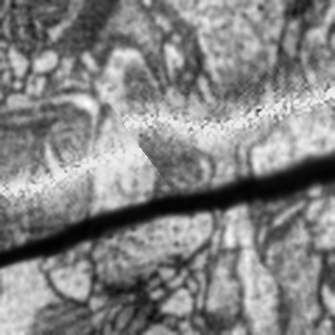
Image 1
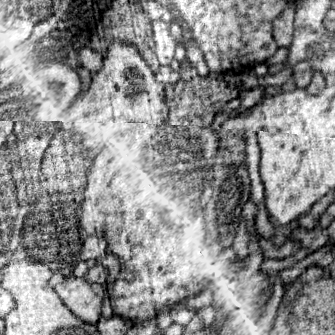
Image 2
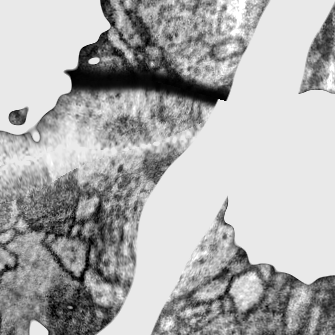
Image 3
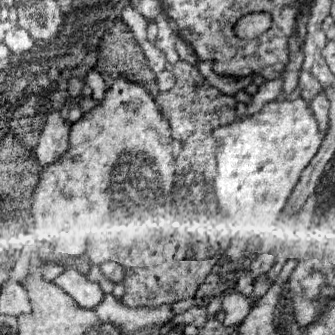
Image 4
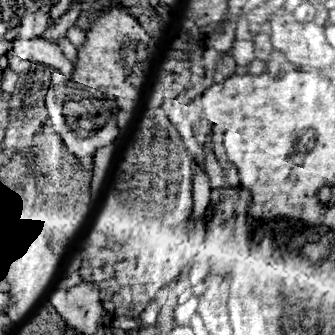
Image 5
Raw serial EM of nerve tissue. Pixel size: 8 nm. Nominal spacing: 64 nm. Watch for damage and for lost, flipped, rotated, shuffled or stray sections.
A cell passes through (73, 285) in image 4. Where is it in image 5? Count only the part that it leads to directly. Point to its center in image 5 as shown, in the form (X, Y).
(82, 308)

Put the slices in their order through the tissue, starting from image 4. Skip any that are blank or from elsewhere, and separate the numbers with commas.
4, 3, 2, 1, 5

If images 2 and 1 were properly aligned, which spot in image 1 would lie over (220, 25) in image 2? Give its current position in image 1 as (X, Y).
(227, 36)

